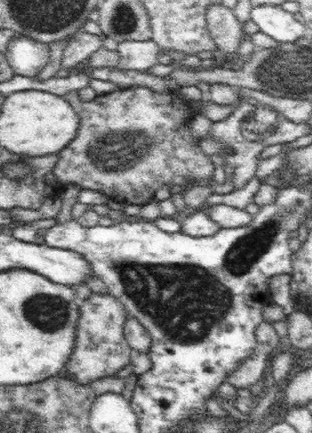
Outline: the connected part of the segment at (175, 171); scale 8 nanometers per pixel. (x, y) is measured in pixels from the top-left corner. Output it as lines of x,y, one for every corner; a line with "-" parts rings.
133,86
133,88
118,88
113,90
113,92
107,92
107,94
97,95
93,100
88,102
83,102
79,99
77,91
68,92
64,97
71,103
71,106
75,109
78,114
78,120
80,124
78,126
77,134
73,137
73,140
59,152
59,158
57,165
52,169
52,172
57,177
57,180
61,182
64,186
68,184
74,184
82,186
83,189
89,188
89,190
97,190
97,192
102,192
106,194
109,199
133,203
138,205
143,205
147,201
153,200
155,192
162,186
181,186
183,194
189,187
196,185
196,183
203,179
210,179
215,170
215,165
210,161
210,155
204,154
202,148
200,148
199,140
195,138
190,130
191,119
195,116
193,107
193,102
187,100
183,97
179,90
167,90
167,92
157,92
156,90
151,90
146,86

